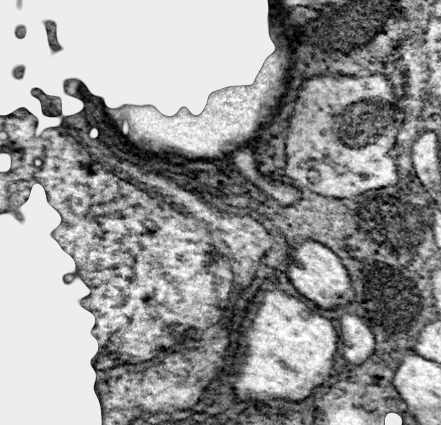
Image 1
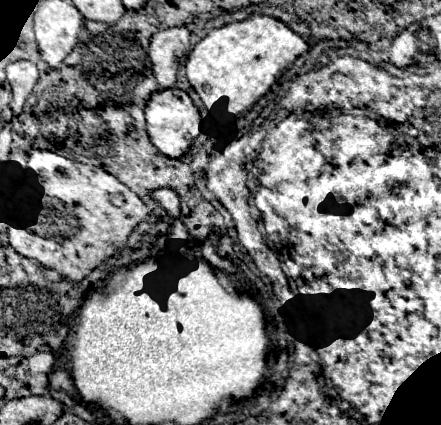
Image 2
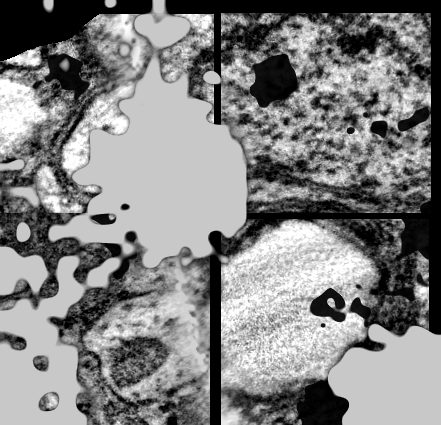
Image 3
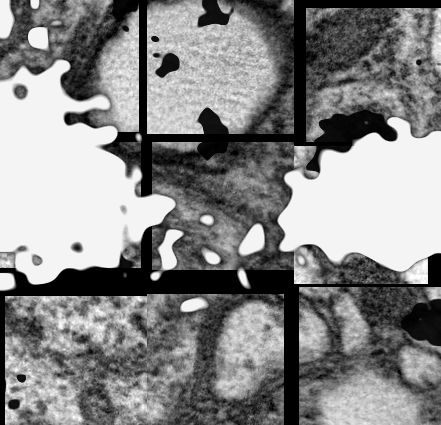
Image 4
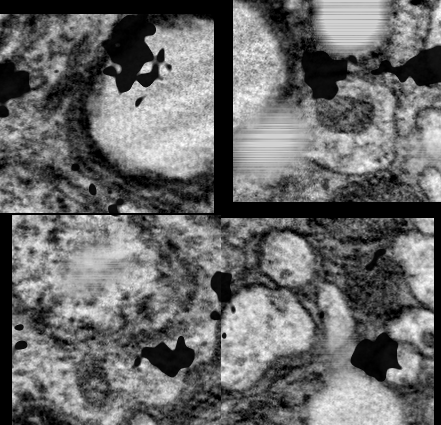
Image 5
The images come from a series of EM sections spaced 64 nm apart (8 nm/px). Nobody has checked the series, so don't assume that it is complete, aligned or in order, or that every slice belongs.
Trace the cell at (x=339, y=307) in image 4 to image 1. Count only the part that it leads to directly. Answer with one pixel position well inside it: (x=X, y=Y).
(x=358, y=342)

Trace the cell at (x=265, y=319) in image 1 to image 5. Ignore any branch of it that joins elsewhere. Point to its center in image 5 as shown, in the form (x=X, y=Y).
(x=259, y=323)

